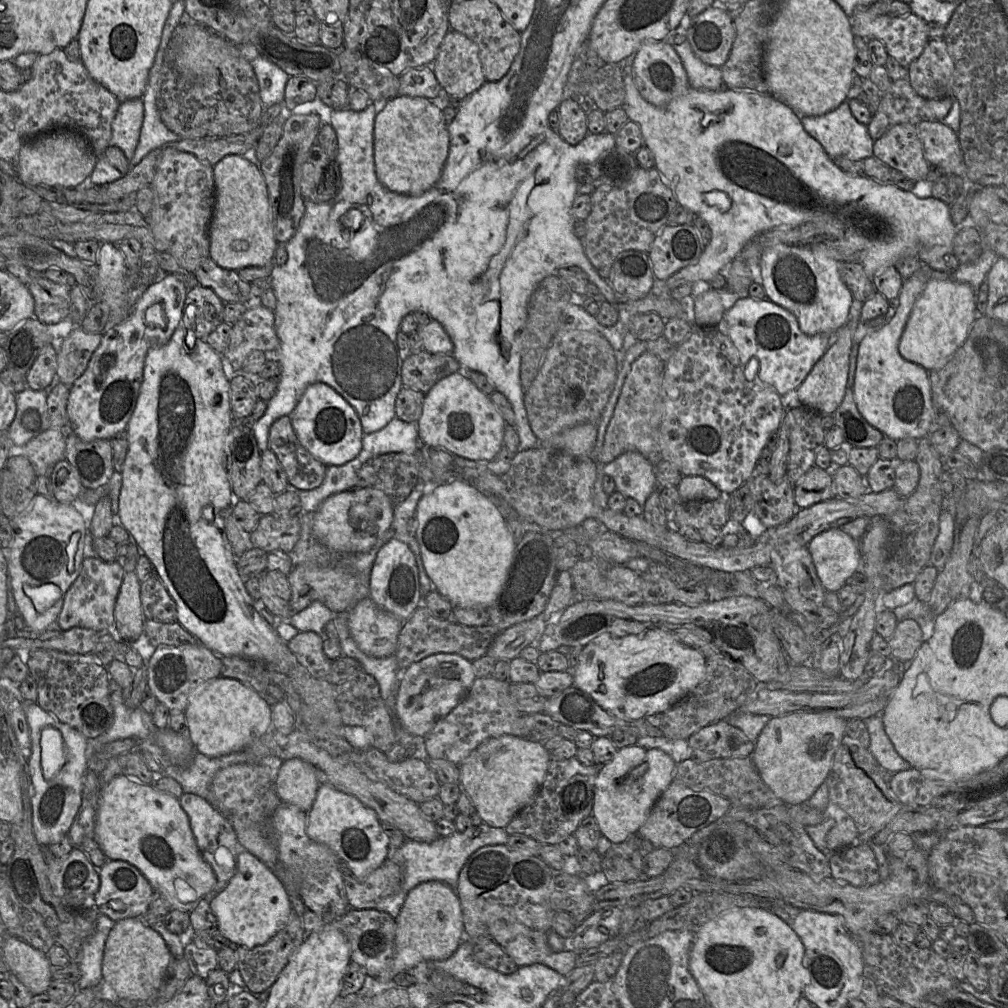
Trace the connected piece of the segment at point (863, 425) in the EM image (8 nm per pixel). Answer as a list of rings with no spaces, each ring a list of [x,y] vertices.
[[[846,387],[843,400],[832,416],[834,425],[842,430],[845,441],[854,447],[877,447],[885,437],[861,415],[850,388]]]

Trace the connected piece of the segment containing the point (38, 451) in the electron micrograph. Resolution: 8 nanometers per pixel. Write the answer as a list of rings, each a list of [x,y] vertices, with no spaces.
[[[52,428],[41,432],[26,445],[13,446],[10,456],[22,455],[31,462],[37,476],[50,475],[52,467],[65,458],[67,434],[70,428]]]

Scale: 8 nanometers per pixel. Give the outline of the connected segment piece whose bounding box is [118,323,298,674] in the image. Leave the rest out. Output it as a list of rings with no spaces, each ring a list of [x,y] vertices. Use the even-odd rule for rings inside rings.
[[[179,324],[170,340],[162,345],[153,346],[147,353],[144,364],[143,380],[133,414],[128,422],[128,452],[121,471],[121,490],[118,500],[118,516],[120,524],[128,531],[131,540],[135,542],[142,555],[148,557],[154,566],[155,574],[160,578],[165,588],[177,606],[177,621],[189,631],[199,643],[222,656],[239,656],[250,659],[250,653],[278,653],[279,671],[288,674],[292,664],[297,663],[296,656],[273,627],[259,614],[261,605],[248,594],[245,582],[240,576],[235,557],[225,539],[224,531],[226,518],[234,506],[234,497],[230,482],[223,467],[223,457],[227,435],[232,427],[230,408],[230,380],[226,375],[226,363],[222,356],[215,352],[206,340],[195,337],[194,332]]]

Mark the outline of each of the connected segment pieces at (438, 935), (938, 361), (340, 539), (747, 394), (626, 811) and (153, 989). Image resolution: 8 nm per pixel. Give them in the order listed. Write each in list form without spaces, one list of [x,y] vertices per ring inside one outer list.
[[[439,880],[425,881],[412,888],[395,921],[394,957],[387,969],[380,975],[365,981],[358,992],[359,996],[373,996],[388,987],[399,988],[399,985],[392,982],[396,974],[411,970],[420,963],[448,959],[466,937],[459,897],[455,889]]]
[[[929,279],[916,299],[898,343],[900,355],[927,371],[943,367],[964,343],[978,313],[972,287],[954,280]]]
[[[354,488],[322,502],[313,517],[313,530],[334,553],[364,553],[390,529],[393,516],[394,506],[384,492],[374,488]]]
[[[696,327],[666,361],[662,383],[663,416],[659,431],[659,445],[663,461],[674,464],[683,476],[701,476],[713,483],[722,494],[730,495],[745,483],[755,468],[761,450],[769,438],[777,431],[784,415],[781,396],[770,386],[747,379],[746,366],[742,364],[739,352],[729,336],[716,327]]]
[[[636,744],[619,749],[611,761],[603,764],[595,781],[592,808],[592,815],[597,820],[602,836],[613,844],[619,844],[637,833],[660,795],[673,781],[676,765],[672,757],[663,750],[646,749]]]
[[[140,917],[125,918],[115,923],[109,933],[102,962],[102,978],[116,1003],[119,999],[150,1003],[170,972],[173,956],[162,936]]]

